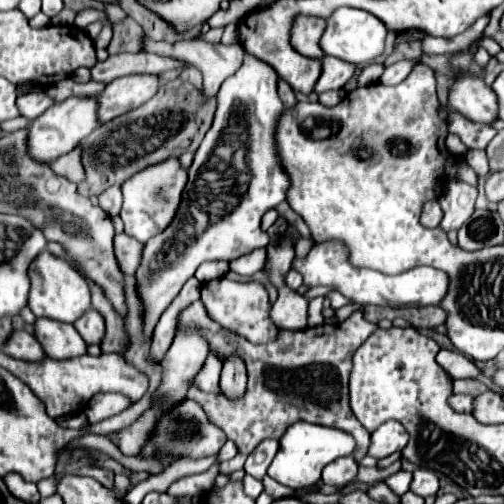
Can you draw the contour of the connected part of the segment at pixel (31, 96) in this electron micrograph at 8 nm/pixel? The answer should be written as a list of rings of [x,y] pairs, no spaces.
[[[30,91],[30,93],[22,95],[22,97],[18,97],[16,105],[20,109],[20,115],[28,117],[32,121],[38,115],[42,115],[48,107],[52,107],[54,99],[50,95],[46,95],[44,91]]]

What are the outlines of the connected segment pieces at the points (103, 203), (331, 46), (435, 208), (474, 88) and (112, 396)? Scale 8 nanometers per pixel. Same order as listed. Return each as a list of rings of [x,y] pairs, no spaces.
[[[108,187],[104,191],[102,197],[98,197],[98,205],[110,215],[110,217],[116,217],[120,213],[120,207],[122,207],[122,193],[120,193],[120,187]]]
[[[340,7],[328,19],[328,27],[322,35],[320,47],[326,55],[338,57],[352,65],[370,65],[384,53],[386,35],[388,35],[386,25],[372,13],[366,13],[362,9],[352,9],[352,7]]]
[[[430,199],[430,201],[424,205],[424,209],[422,209],[422,219],[420,219],[420,221],[422,221],[422,225],[426,225],[426,227],[438,227],[440,221],[442,221],[442,215],[444,215],[444,211],[442,211],[438,199]]]
[[[464,75],[450,87],[450,103],[470,121],[492,125],[498,121],[498,97],[482,79]]]
[[[98,393],[94,399],[90,399],[86,411],[88,411],[88,423],[96,425],[108,417],[114,417],[116,413],[122,413],[130,409],[134,403],[126,399],[122,393]]]

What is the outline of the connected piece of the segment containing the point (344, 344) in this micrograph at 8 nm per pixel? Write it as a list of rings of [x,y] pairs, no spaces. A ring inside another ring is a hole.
[[[194,301],[188,309],[182,311],[180,323],[198,327],[210,341],[210,347],[218,349],[218,353],[228,355],[232,351],[246,361],[248,387],[242,399],[230,399],[222,391],[204,393],[196,387],[188,389],[188,397],[204,407],[212,423],[222,427],[222,431],[228,435],[230,441],[236,443],[242,455],[252,453],[252,449],[262,439],[268,437],[280,439],[284,431],[296,421],[308,421],[316,425],[342,429],[350,433],[356,441],[354,459],[362,461],[368,455],[370,433],[358,423],[358,419],[350,409],[348,377],[350,377],[352,355],[356,347],[362,341],[366,341],[378,329],[378,325],[368,323],[360,311],[352,313],[346,321],[338,325],[324,323],[320,327],[308,327],[300,331],[280,329],[272,343],[262,343],[262,345],[254,345],[248,339],[242,339],[240,335],[234,335],[232,331],[226,331],[226,327],[214,323],[200,301]]]

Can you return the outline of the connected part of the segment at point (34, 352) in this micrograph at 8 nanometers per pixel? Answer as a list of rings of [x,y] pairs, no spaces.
[[[14,331],[2,351],[22,361],[44,361],[46,359],[46,353],[42,351],[42,345],[38,343],[38,339],[26,331]]]

